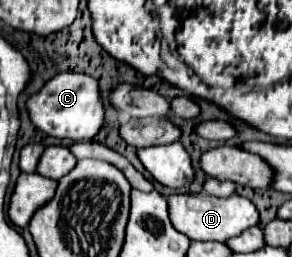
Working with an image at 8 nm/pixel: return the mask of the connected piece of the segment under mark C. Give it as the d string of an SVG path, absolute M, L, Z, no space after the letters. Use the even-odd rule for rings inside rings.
M80 72L56 74L40 88L38 94L28 98L26 108L32 124L54 138L70 138L70 140L94 138L104 124L104 106L100 102L98 82L92 76Z

